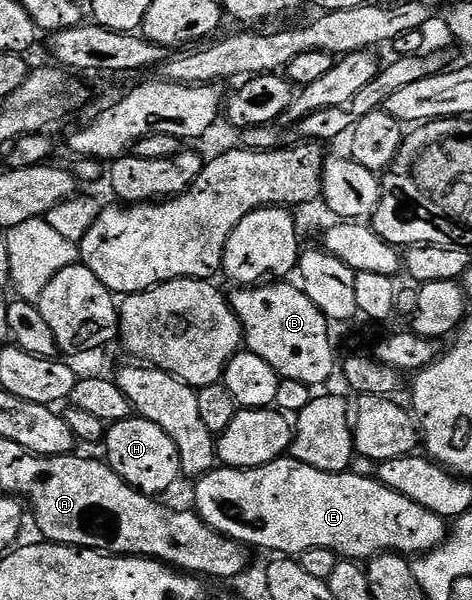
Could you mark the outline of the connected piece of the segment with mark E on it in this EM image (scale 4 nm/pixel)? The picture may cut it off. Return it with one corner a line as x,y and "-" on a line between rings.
291,457
247,469
221,466
195,480
194,510
218,533
249,549
261,547
264,551
276,551
272,553
280,557
299,557
306,549
330,549
348,561
367,561
385,553
420,557
444,544
450,527
441,515
422,509
422,505
410,501
410,497
402,497
402,493
394,493
379,478
352,474
326,473

